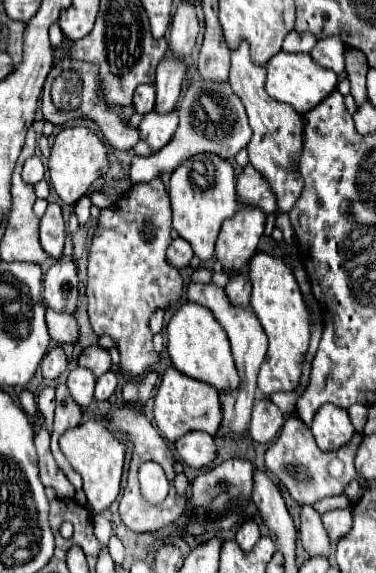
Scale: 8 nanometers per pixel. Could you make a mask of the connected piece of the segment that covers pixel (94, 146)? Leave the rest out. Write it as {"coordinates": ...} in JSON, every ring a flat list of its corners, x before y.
{"coordinates":[[76,126,76,128,64,128,56,138,52,146,52,154,48,160,48,172,50,182,56,194,64,204,76,204,92,186,94,180,102,178,110,168,108,160,108,148,104,140,90,128]]}

